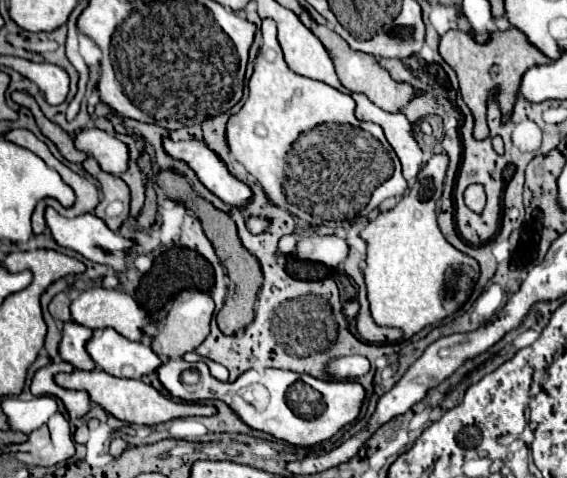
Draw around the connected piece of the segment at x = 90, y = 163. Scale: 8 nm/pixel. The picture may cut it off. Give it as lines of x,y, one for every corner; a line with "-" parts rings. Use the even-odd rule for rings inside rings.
87,157
87,159
83,161
83,167
85,167
87,173
91,173
91,175
101,183
103,201
97,205
95,215
101,217
111,229
119,229
121,223
123,223
123,221
127,219
127,215
129,215
129,187
127,187
127,183
125,183
121,177
117,177
117,175
105,173
93,157
-
113,201
121,201
121,203
123,203
123,213
121,213
121,215
109,215
109,213
107,213
107,207
109,207

